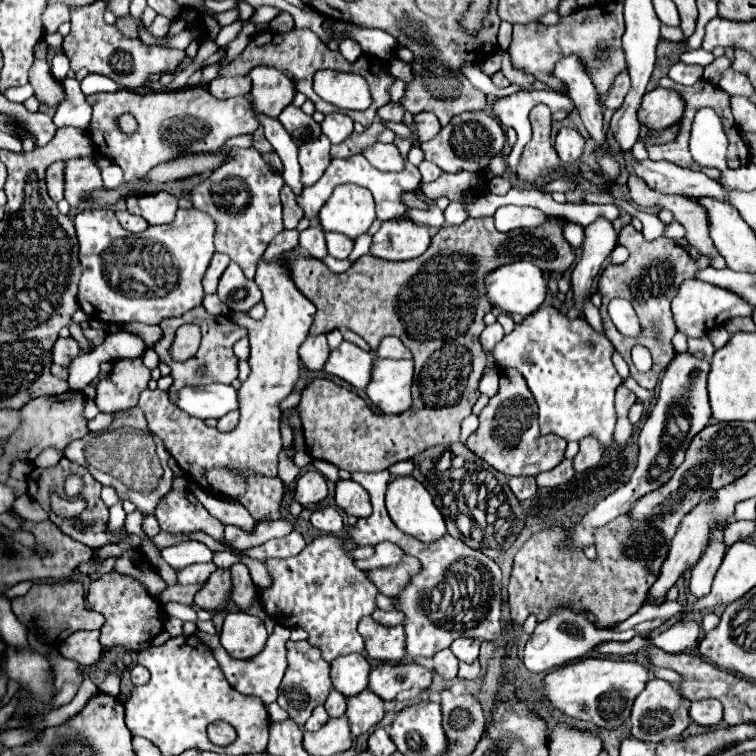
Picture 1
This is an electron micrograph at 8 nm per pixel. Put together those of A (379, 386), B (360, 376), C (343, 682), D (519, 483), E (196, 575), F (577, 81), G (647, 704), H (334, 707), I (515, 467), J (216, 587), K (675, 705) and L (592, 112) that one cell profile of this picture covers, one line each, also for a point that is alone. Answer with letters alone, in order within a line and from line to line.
A
B
C
D
E
F L
G K
H
I
J

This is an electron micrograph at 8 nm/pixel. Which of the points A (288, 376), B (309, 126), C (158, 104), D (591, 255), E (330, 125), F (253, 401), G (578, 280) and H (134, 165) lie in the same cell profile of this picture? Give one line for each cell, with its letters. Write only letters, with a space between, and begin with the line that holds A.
A F
B
C H
D G
E

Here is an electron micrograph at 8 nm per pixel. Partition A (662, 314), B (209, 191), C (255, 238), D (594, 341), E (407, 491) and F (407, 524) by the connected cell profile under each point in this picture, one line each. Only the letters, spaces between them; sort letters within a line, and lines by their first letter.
A
B C
D
E F

